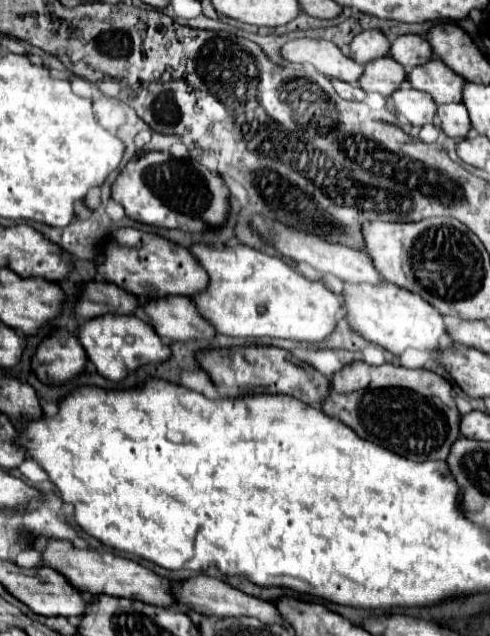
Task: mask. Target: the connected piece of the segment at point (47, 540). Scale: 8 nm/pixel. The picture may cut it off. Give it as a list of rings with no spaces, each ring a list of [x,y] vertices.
[[[35,537],[33,549],[41,553],[41,561],[45,567],[59,571],[73,587],[77,587],[83,593],[87,591],[91,595],[107,593],[107,595],[129,597],[129,599],[137,599],[149,605],[153,603],[153,605],[163,605],[163,607],[175,601],[171,597],[171,587],[167,581],[163,581],[159,575],[155,575],[153,571],[145,569],[143,565],[131,559],[125,559],[113,553],[99,553],[95,549],[79,549],[71,541],[61,541],[61,539],[51,539],[51,537]]]

